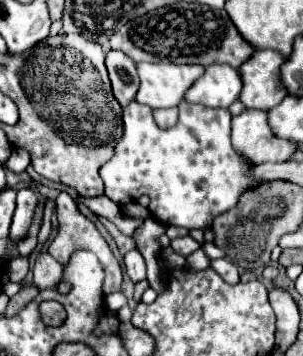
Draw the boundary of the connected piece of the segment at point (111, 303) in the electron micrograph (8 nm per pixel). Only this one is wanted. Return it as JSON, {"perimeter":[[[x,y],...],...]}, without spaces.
{"perimeter":[[[113,292],[113,294],[109,294],[109,296],[105,296],[105,310],[107,312],[117,312],[121,306],[125,306],[127,304],[127,298],[121,294],[121,292]]]}

